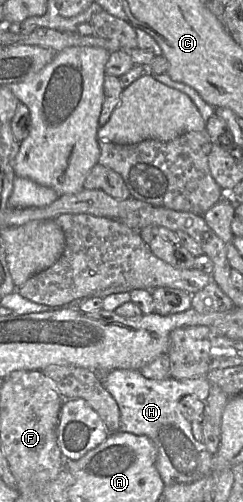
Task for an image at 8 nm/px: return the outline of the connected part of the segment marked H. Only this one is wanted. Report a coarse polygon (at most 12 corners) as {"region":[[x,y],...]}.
{"region":[[100,377],[120,430],[148,437],[165,486],[212,469],[179,401],[206,401],[206,377]]}

